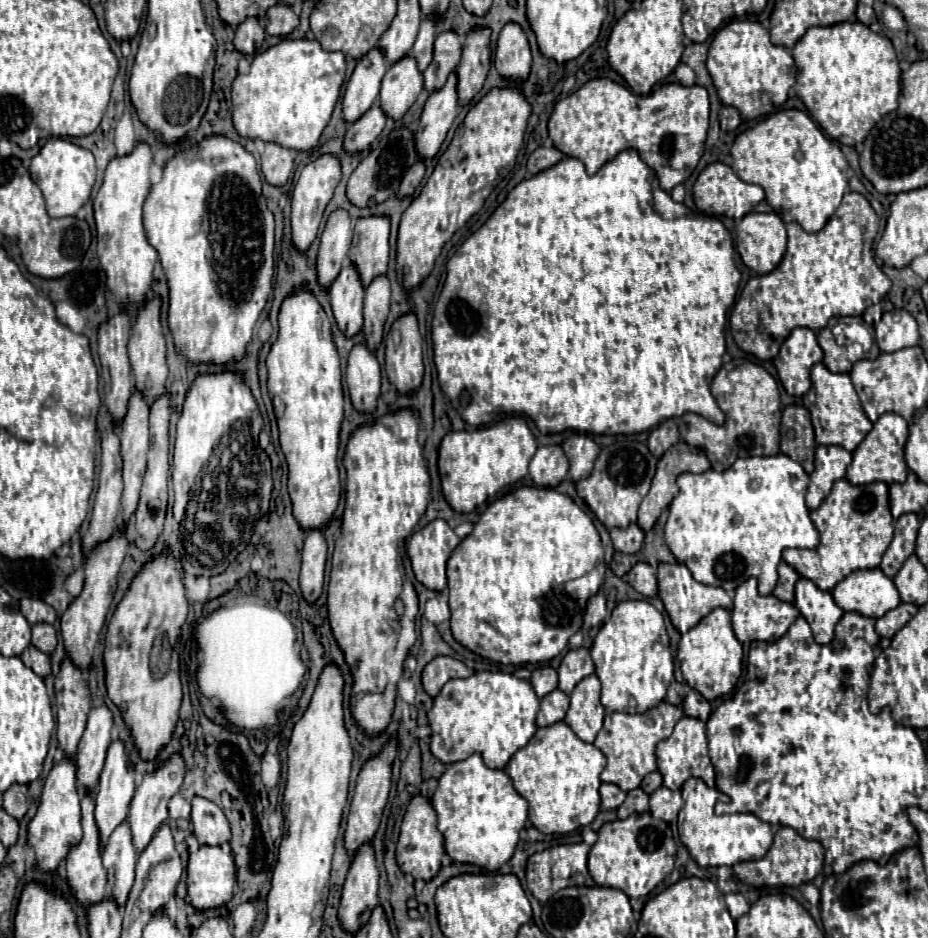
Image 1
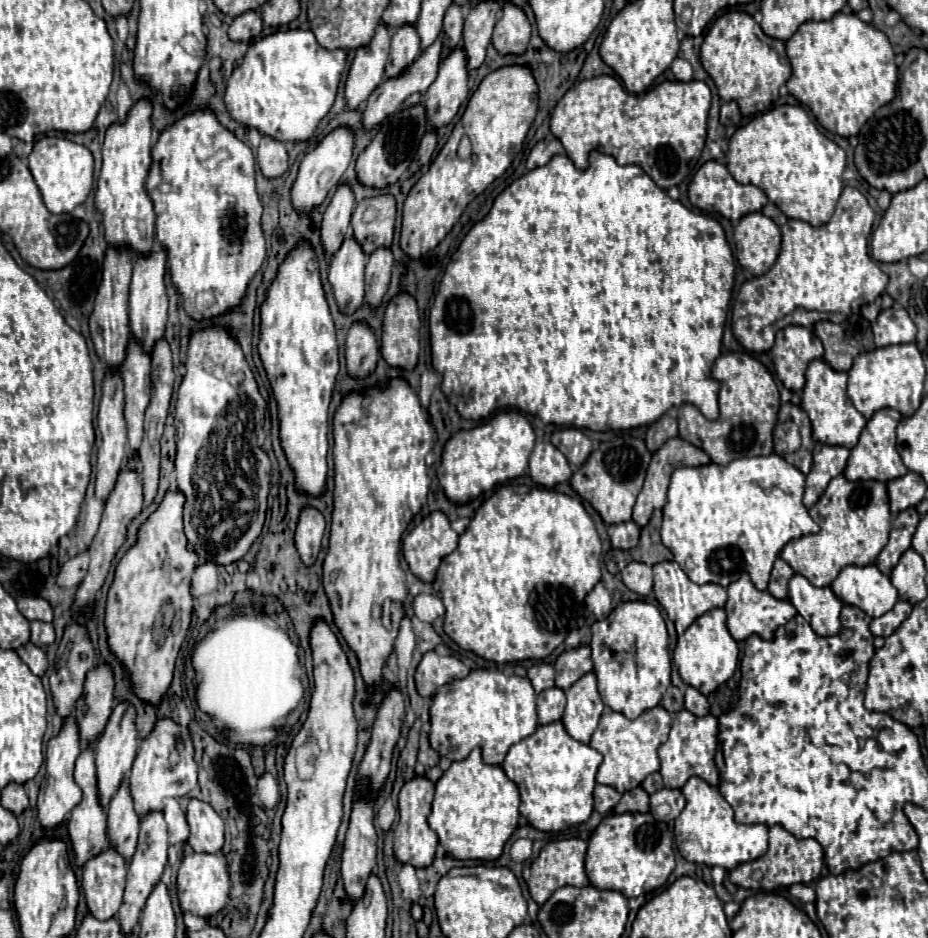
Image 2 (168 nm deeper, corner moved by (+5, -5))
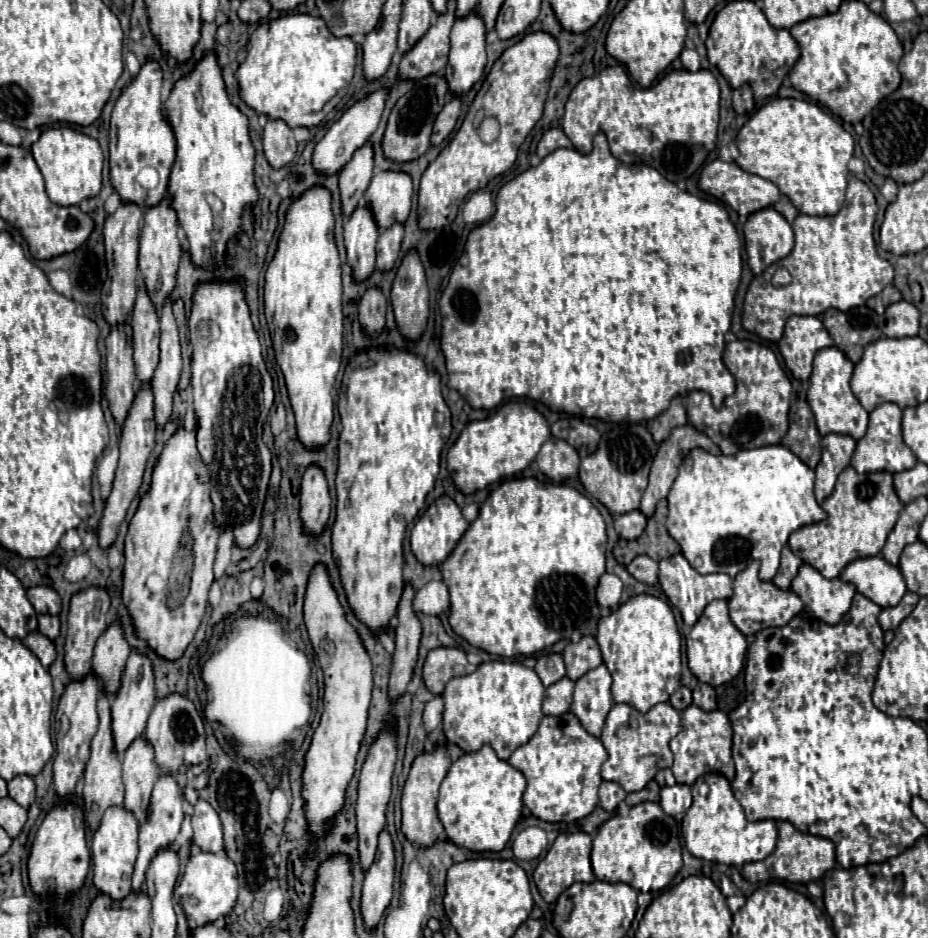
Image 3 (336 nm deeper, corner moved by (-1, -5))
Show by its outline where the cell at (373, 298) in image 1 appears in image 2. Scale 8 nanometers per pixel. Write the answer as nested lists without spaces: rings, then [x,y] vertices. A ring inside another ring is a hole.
[[[380,246],[370,254],[370,260],[366,264],[366,302],[372,306],[378,306],[388,290],[390,284],[390,270],[392,270],[394,258],[392,250]]]

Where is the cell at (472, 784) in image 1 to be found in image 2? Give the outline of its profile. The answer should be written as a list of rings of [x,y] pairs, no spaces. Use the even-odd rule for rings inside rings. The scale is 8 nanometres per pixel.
[[[476,748],[468,758],[452,762],[452,766],[436,782],[428,824],[438,834],[444,850],[454,858],[496,860],[518,826],[518,806],[518,786],[504,774],[502,766],[484,764],[482,754]]]

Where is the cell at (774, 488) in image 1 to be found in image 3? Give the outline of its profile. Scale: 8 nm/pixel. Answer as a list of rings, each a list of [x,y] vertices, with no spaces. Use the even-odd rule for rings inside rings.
[[[782,444],[762,446],[754,450],[740,450],[734,456],[712,456],[706,450],[692,450],[672,484],[667,497],[666,528],[680,544],[684,558],[698,574],[724,572],[734,578],[752,560],[760,562],[760,578],[770,582],[780,566],[780,550],[786,546],[788,536],[806,526],[824,520],[824,510],[814,498],[814,470],[810,470],[796,454]]]

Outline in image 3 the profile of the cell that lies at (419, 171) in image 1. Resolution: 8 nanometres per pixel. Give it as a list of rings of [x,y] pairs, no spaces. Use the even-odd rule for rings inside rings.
[[[452,98],[452,100],[444,106],[444,110],[438,114],[438,118],[436,118],[436,122],[434,122],[434,132],[432,132],[432,138],[430,138],[432,146],[442,144],[442,142],[450,136],[450,132],[452,132],[454,126],[456,126],[458,116],[460,116],[460,100],[458,100],[458,98]]]

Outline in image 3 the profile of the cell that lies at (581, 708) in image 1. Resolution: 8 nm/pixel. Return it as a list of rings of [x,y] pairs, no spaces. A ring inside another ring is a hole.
[[[602,664],[584,674],[574,688],[574,702],[570,712],[580,720],[584,730],[596,738],[600,736],[606,714],[614,704],[610,696],[610,684],[612,678]]]

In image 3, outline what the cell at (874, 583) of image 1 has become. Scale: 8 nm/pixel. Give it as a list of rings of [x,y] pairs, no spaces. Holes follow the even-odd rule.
[[[882,556],[858,558],[850,562],[840,574],[840,580],[854,584],[860,594],[880,608],[896,606],[906,594],[906,584],[900,570],[896,566],[888,566]]]

